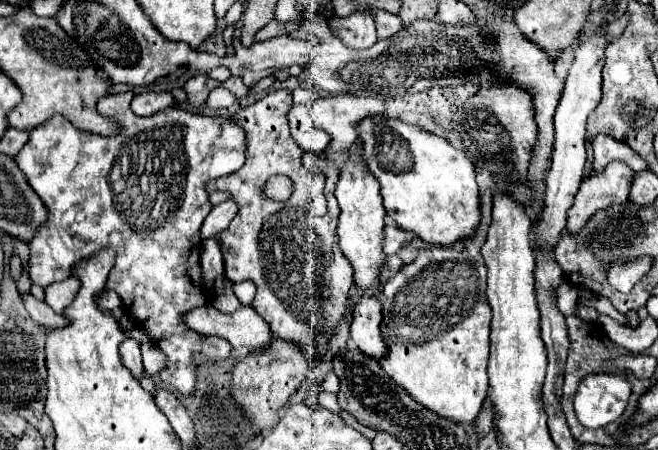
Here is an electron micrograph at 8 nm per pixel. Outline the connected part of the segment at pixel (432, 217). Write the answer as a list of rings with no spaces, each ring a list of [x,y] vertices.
[[[384,115],[364,117],[356,125],[356,133],[362,141],[362,157],[366,159],[368,171],[378,179],[386,213],[406,231],[416,233],[420,239],[436,245],[452,245],[458,239],[466,239],[476,231],[480,221],[478,185],[474,163],[466,149],[452,147],[444,137],[428,133],[418,125],[402,123],[400,119],[388,119]]]

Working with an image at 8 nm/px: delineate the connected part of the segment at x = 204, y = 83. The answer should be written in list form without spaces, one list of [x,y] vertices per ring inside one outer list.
[[[200,73],[200,75],[192,77],[192,79],[188,79],[186,85],[184,85],[184,89],[186,89],[188,97],[190,97],[190,105],[192,107],[202,107],[206,97],[208,97],[208,93],[212,89],[216,89],[216,87],[220,87],[220,81],[210,79],[206,73]]]

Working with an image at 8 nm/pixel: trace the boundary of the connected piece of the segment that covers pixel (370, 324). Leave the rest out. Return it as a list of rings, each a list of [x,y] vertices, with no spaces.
[[[364,295],[354,311],[354,321],[350,325],[350,339],[364,355],[376,361],[386,357],[386,351],[388,351],[386,341],[382,339],[382,333],[380,333],[380,323],[382,323],[380,301],[376,297]]]

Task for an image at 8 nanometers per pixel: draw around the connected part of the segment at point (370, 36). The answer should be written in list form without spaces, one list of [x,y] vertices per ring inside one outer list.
[[[354,13],[346,19],[332,17],[330,19],[330,29],[332,33],[346,43],[346,47],[356,47],[356,49],[366,49],[372,47],[378,37],[376,37],[376,25],[370,13]]]

